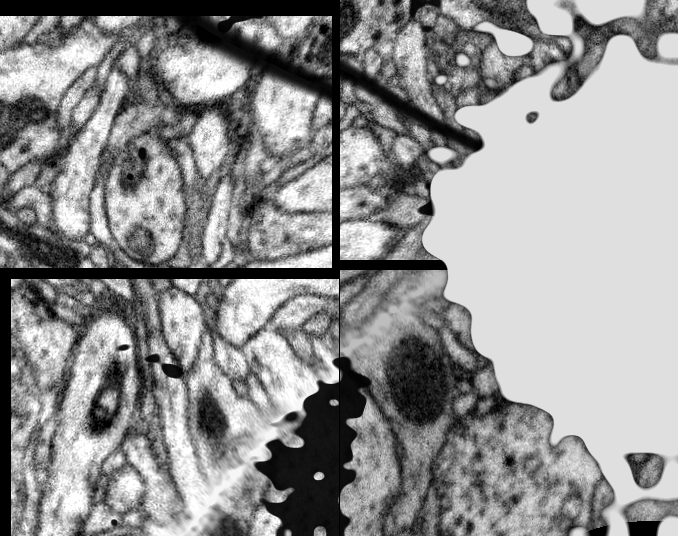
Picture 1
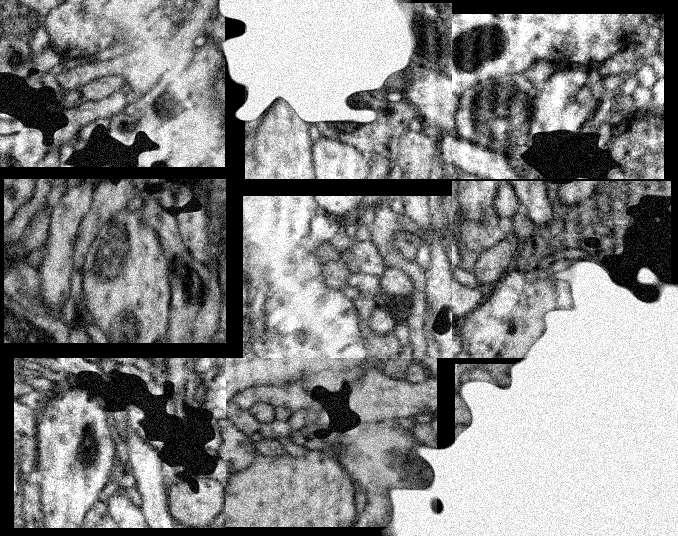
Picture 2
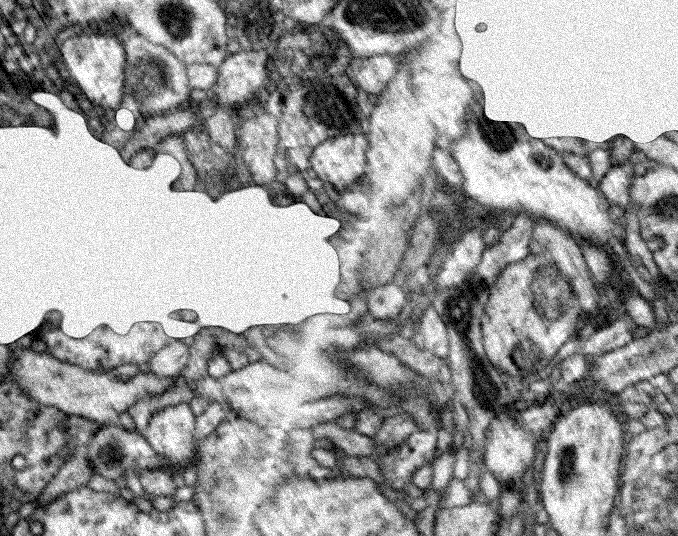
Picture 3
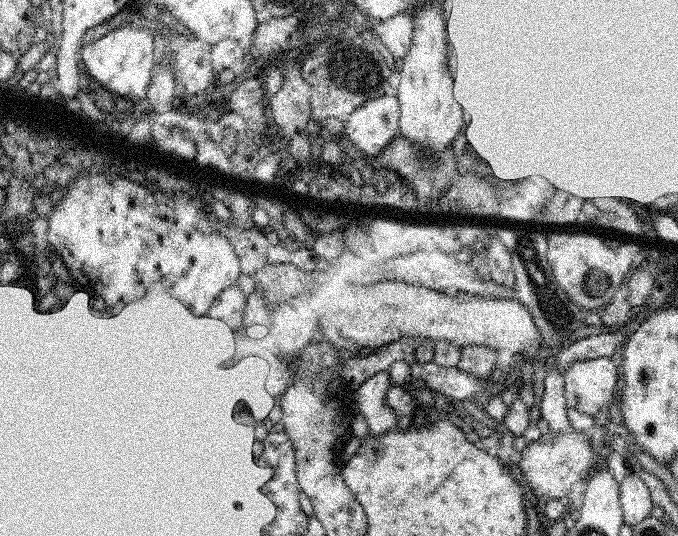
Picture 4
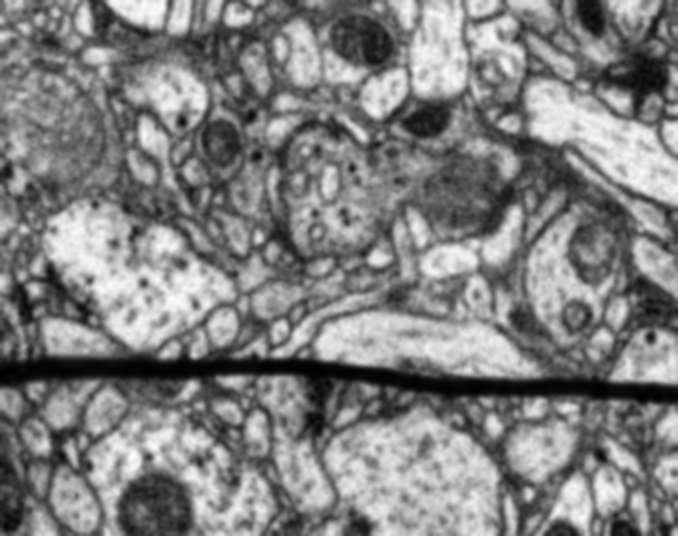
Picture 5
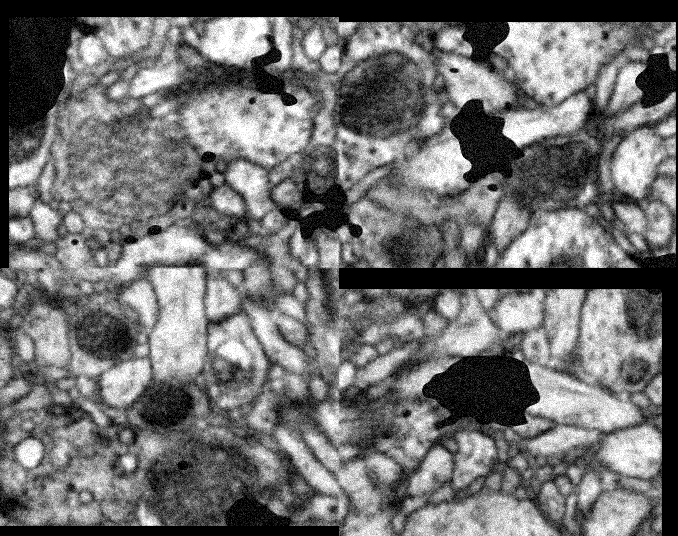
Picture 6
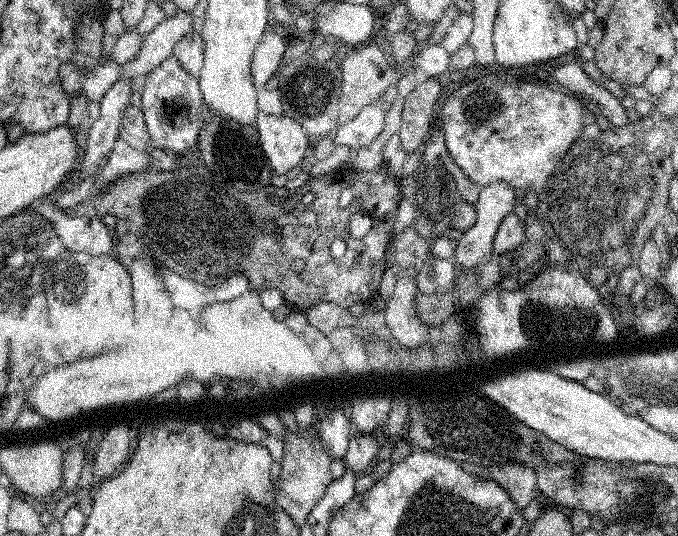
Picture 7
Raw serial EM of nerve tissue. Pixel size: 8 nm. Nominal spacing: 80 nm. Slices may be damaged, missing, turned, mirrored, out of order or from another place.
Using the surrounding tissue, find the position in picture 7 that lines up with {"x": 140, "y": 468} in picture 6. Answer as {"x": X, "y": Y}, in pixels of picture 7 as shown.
{"x": 254, "y": 228}

